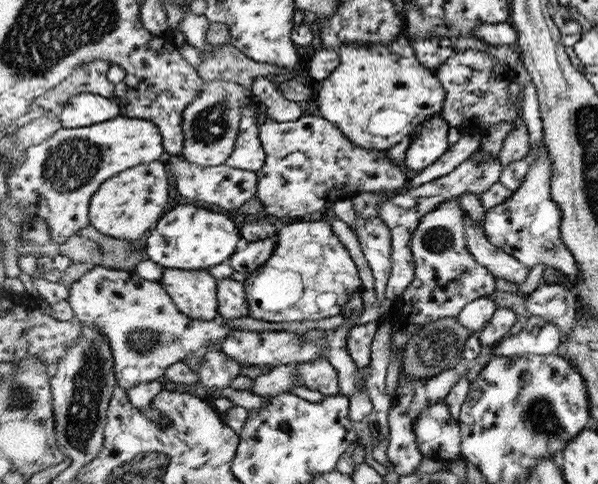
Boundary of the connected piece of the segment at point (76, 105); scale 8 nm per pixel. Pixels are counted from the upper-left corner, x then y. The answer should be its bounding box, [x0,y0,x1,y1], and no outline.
[61,92,122,128]

